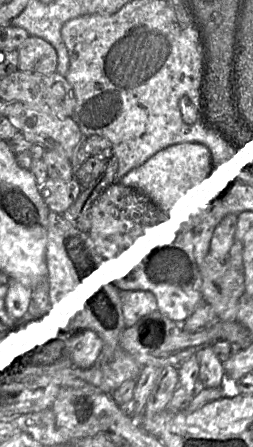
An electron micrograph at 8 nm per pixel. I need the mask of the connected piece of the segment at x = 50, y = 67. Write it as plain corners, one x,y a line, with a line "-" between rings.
29,36
17,50
18,70
42,75
56,72
57,52
47,41
36,36

